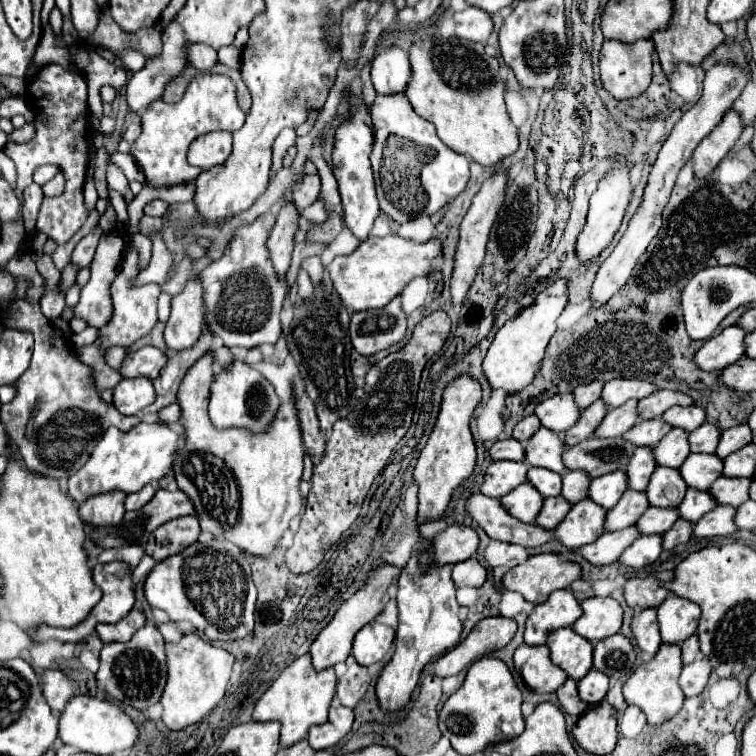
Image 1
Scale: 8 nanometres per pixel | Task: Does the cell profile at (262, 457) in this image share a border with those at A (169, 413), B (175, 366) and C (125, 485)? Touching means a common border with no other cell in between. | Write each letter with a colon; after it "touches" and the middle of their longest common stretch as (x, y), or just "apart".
A: touches (179, 409)
B: touches (186, 373)
C: touches (178, 448)

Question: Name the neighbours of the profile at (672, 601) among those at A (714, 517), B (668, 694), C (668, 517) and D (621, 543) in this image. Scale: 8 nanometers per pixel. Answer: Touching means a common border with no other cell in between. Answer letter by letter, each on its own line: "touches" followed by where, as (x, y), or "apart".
A: apart
B: touches (670, 642)
C: apart
D: apart

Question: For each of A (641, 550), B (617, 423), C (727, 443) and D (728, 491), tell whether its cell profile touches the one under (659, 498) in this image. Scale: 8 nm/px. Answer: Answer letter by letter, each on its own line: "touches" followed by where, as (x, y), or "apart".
A: apart
B: apart
C: apart
D: apart

